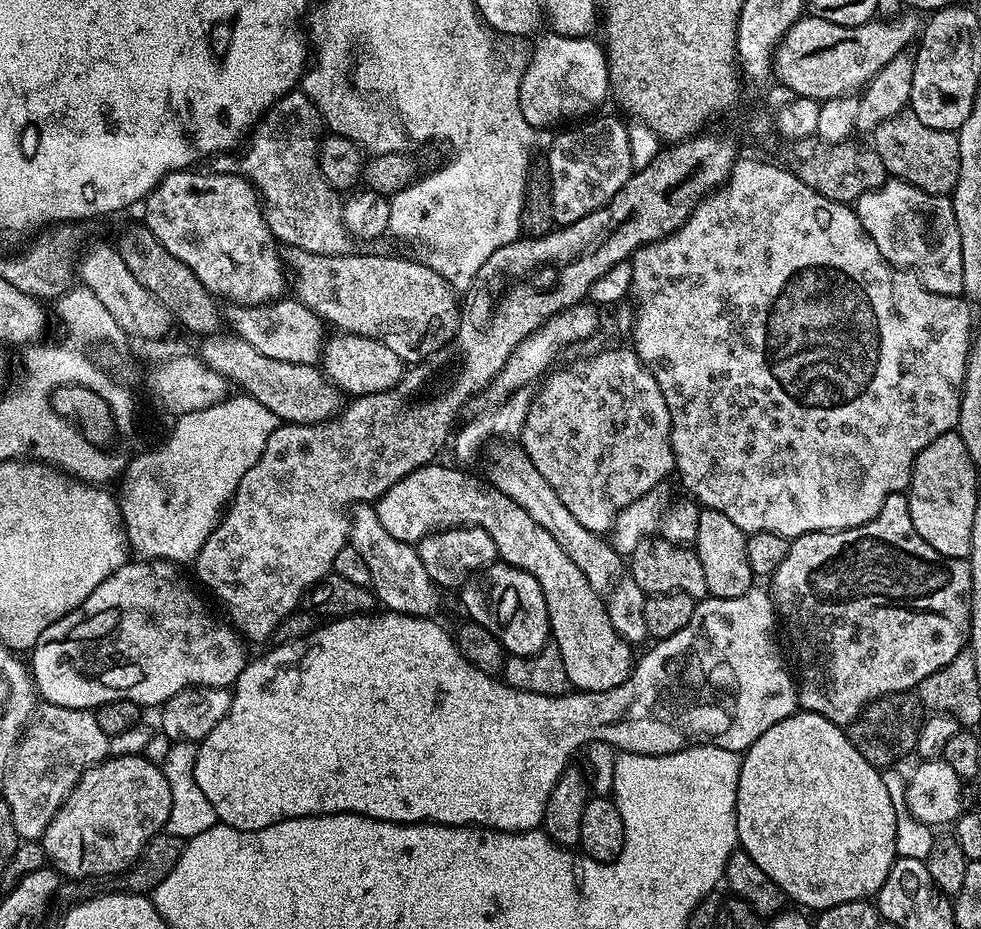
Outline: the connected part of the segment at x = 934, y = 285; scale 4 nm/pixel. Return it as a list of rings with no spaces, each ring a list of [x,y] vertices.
[[[889,178],[881,188],[862,194],[854,202],[856,216],[862,222],[866,234],[878,246],[882,258],[897,270],[907,270],[917,276],[923,288],[943,296],[959,297],[962,292],[962,254],[958,242],[958,222],[954,222],[954,206],[948,196],[926,194],[905,180]]]

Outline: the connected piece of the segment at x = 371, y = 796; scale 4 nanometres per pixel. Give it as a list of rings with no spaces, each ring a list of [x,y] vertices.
[[[385,611],[381,614],[369,614],[367,616],[341,616],[333,619],[325,628],[320,628],[317,632],[312,632],[309,636],[304,636],[301,640],[292,640],[289,644],[280,644],[277,648],[269,650],[265,656],[260,656],[257,660],[249,659],[239,677],[236,679],[234,687],[231,689],[232,705],[228,711],[228,716],[206,734],[204,740],[199,741],[196,749],[196,761],[194,762],[194,778],[198,784],[198,790],[210,798],[210,802],[216,811],[216,819],[219,823],[237,828],[243,832],[253,832],[262,830],[266,826],[276,824],[280,820],[289,820],[299,816],[329,816],[332,812],[353,812],[359,816],[369,816],[375,820],[385,820],[395,824],[418,824],[421,822],[431,822],[433,824],[455,824],[457,826],[475,826],[478,828],[492,828],[495,832],[530,832],[539,829],[544,823],[544,811],[546,802],[550,798],[550,790],[558,782],[558,778],[573,763],[572,755],[578,748],[583,749],[589,740],[601,740],[602,738],[602,718],[606,712],[606,706],[614,703],[614,696],[604,696],[601,692],[586,692],[586,707],[582,700],[582,692],[579,690],[569,690],[565,694],[568,704],[552,704],[552,696],[546,694],[530,694],[522,690],[514,690],[511,686],[504,683],[503,679],[495,675],[478,670],[456,649],[455,639],[440,624],[435,624],[435,619],[426,616],[403,616],[401,612]]]

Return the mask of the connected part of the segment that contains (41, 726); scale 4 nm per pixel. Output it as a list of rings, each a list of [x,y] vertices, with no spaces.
[[[47,702],[37,707],[29,725],[16,745],[14,759],[2,777],[2,799],[10,806],[14,830],[21,841],[43,837],[52,819],[74,790],[87,768],[93,768],[109,755],[109,733],[98,726],[95,711],[67,708]]]

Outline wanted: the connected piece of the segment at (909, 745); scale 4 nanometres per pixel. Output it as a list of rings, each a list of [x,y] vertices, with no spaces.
[[[915,691],[896,692],[893,696],[882,696],[872,701],[860,717],[852,721],[847,729],[852,745],[866,758],[866,762],[875,764],[877,768],[887,769],[899,756],[911,753],[916,746],[920,726],[926,719],[926,709]]]

